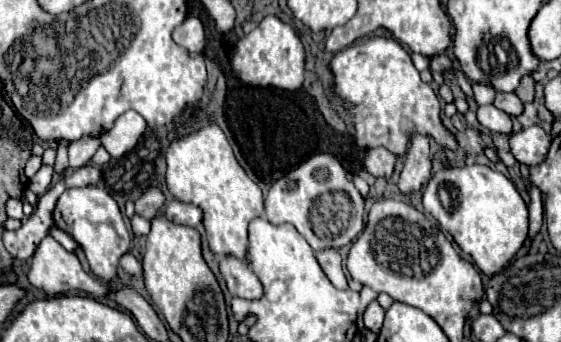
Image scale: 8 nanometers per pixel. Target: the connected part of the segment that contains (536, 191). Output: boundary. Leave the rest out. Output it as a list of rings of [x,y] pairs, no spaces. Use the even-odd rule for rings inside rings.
[[[530,182],[530,228],[528,228],[528,242],[536,238],[540,226],[542,226],[542,202],[540,202],[540,188]]]

